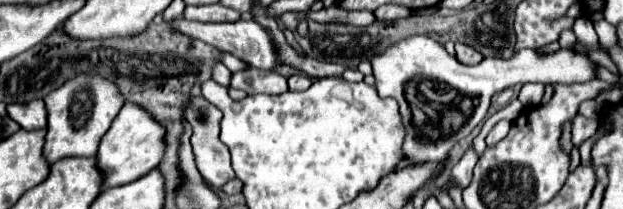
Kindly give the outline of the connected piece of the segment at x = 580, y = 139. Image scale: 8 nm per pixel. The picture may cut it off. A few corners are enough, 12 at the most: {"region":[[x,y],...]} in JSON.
{"region":[[573,118],[573,144],[579,148],[597,132],[597,120]]}

